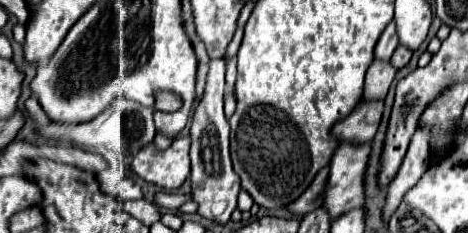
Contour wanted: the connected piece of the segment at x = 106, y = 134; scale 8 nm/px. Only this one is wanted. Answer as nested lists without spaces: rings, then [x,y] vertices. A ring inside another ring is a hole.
[[[114,100],[100,116],[96,116],[90,122],[82,124],[58,124],[52,122],[40,104],[36,104],[36,130],[46,138],[58,138],[58,140],[70,140],[76,142],[76,146],[84,146],[94,152],[118,152],[118,154],[130,154],[134,150],[140,150],[140,146],[146,146],[154,140],[156,128],[152,120],[152,108],[146,108],[142,104],[136,104],[132,100]]]

